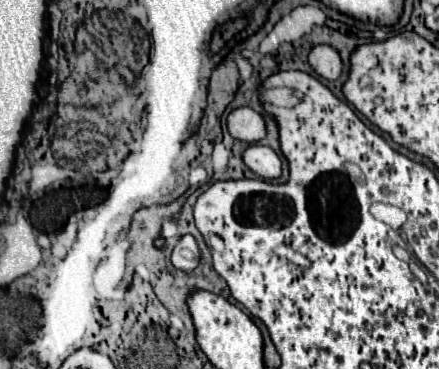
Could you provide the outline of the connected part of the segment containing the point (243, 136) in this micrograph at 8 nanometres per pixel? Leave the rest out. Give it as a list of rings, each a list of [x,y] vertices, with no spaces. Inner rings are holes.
[[[244,106],[244,108],[234,110],[228,116],[228,130],[234,138],[248,142],[248,144],[254,144],[266,136],[266,122],[264,122],[262,114]]]

